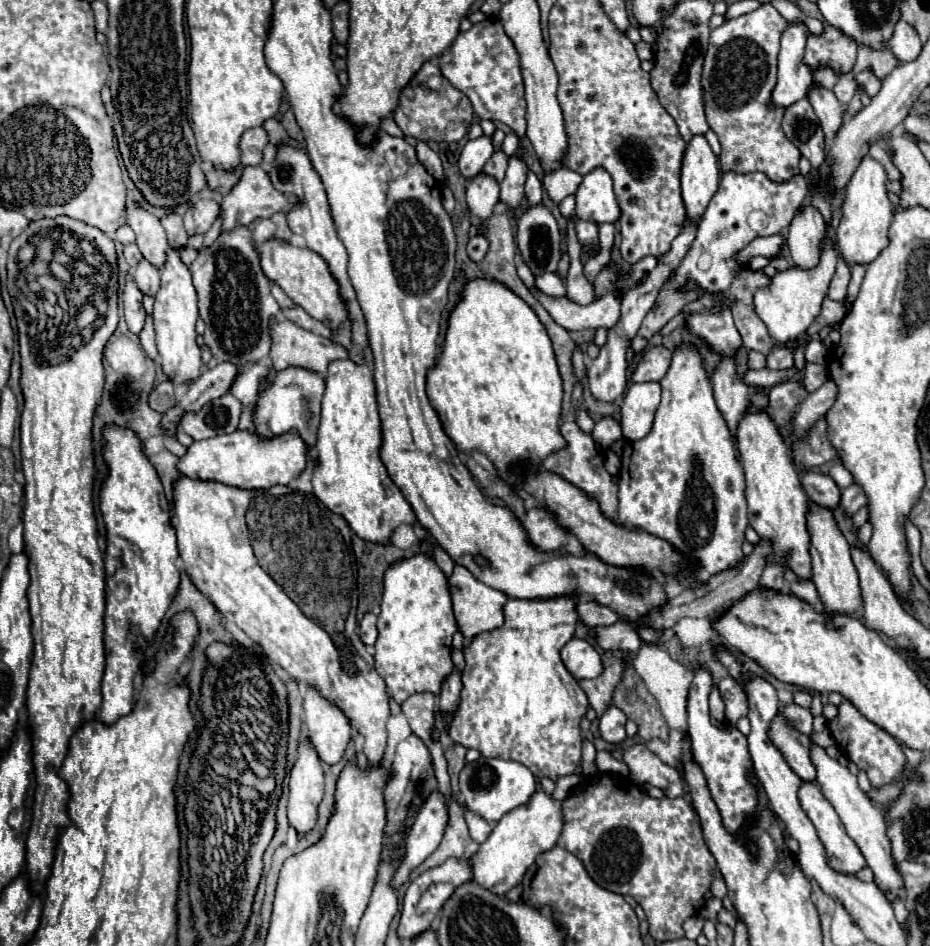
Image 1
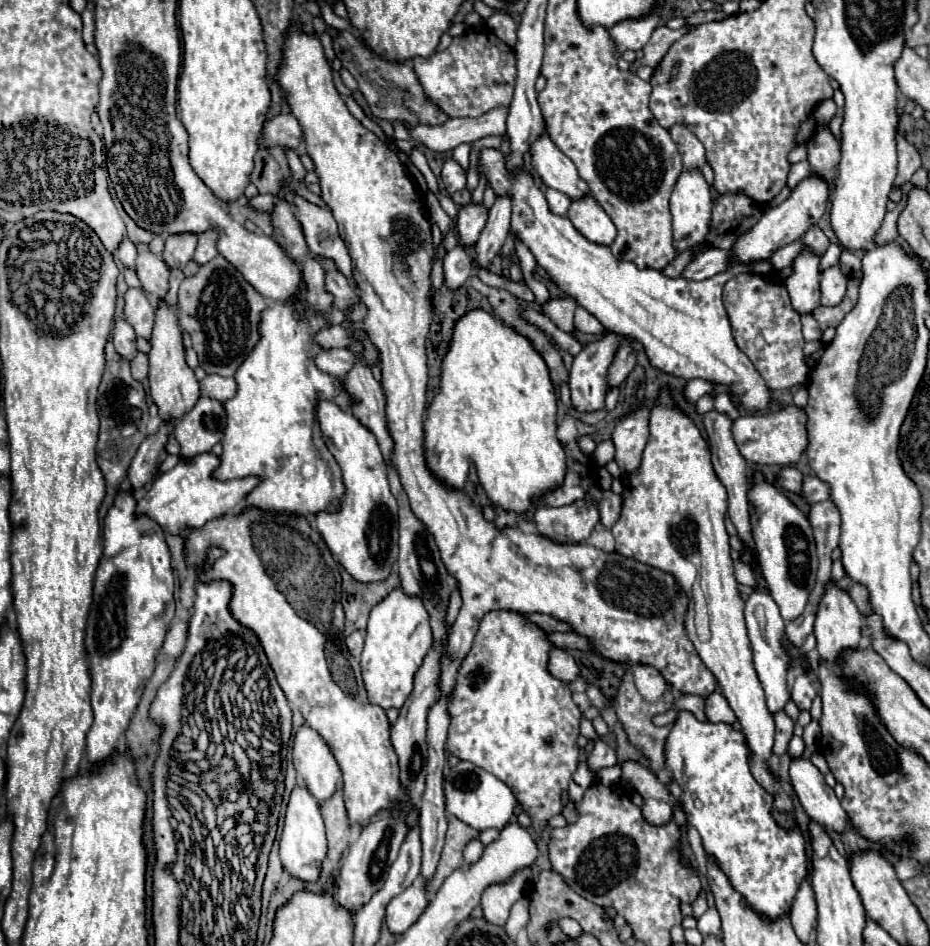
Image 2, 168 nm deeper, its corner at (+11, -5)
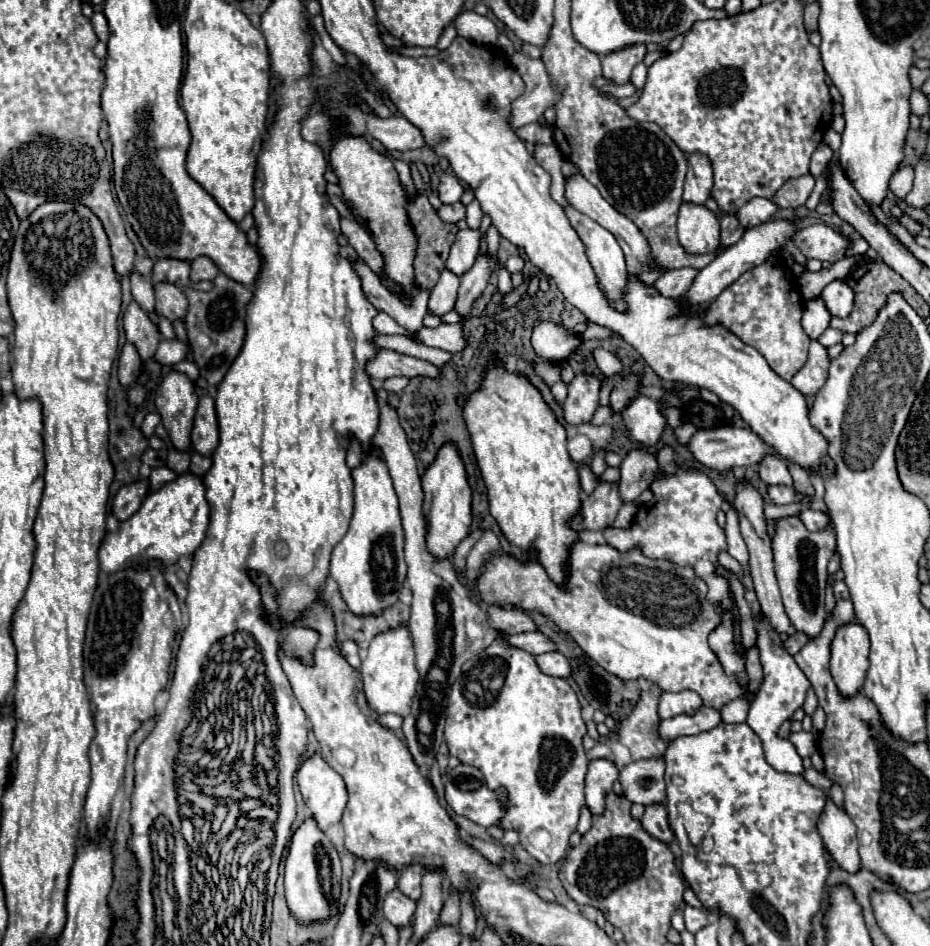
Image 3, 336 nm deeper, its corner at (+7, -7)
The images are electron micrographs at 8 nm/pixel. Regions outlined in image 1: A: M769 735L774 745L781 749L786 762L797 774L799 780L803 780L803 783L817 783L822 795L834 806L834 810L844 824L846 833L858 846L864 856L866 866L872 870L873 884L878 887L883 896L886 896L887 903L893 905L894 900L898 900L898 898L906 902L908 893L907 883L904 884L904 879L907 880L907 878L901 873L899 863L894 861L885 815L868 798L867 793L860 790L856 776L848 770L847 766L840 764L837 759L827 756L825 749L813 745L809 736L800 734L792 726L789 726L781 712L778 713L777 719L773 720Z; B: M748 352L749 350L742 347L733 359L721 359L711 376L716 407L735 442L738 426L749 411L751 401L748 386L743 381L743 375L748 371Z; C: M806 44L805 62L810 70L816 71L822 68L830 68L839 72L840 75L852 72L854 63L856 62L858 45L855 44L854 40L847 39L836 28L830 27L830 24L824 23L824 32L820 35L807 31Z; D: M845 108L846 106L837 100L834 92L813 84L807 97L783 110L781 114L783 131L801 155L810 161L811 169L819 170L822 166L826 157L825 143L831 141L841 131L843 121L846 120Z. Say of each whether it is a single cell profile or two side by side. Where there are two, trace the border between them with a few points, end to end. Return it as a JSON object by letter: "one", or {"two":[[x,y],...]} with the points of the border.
{"A":{"two":[[812,744],[810,746],[811,756],[813,765],[816,768],[817,782]]},"B":"one","C":"one","D":{"two":[[808,96],[811,107],[821,125],[823,138],[826,141]]}}

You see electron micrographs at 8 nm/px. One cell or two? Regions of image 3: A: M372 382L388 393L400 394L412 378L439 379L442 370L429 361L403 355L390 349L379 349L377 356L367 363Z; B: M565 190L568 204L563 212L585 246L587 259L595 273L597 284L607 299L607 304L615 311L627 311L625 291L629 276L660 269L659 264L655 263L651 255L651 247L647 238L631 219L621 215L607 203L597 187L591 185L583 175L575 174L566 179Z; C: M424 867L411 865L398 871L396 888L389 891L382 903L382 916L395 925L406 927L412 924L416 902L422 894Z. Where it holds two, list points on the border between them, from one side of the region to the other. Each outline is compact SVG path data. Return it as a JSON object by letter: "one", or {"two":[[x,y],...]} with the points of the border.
{"A":{"two":[[410,379],[402,374],[391,376],[380,385]]},"B":{"two":[[568,204],[571,204],[598,222],[614,236],[624,256],[626,270],[630,274]]},"C":{"two":[[395,888],[398,888],[415,902]]}}

